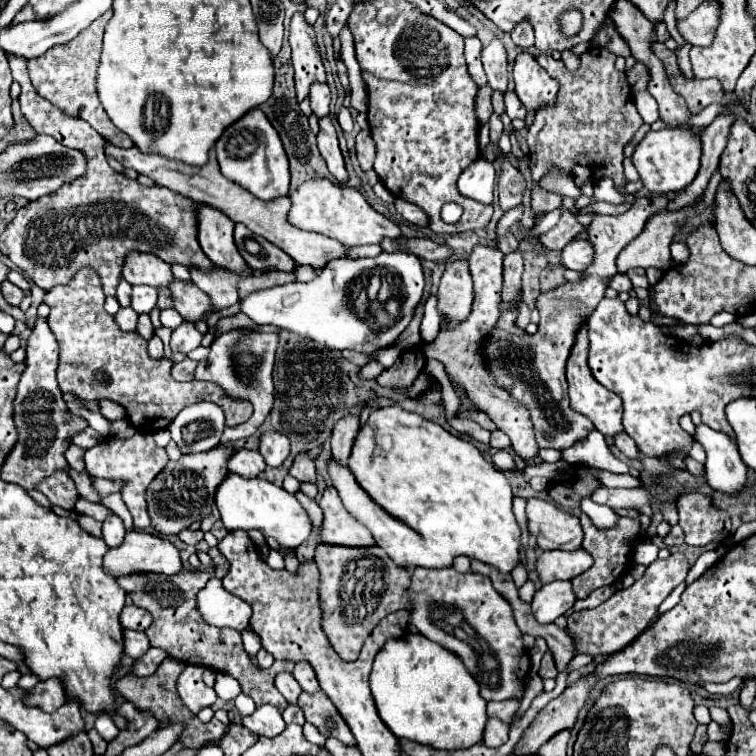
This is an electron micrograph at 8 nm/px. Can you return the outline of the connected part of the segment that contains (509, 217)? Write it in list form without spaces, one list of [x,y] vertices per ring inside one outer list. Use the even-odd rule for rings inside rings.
[[[519,204],[519,206],[507,210],[507,212],[501,216],[501,220],[499,220],[499,224],[497,224],[497,240],[499,240],[501,236],[505,236],[505,234],[509,232],[509,228],[521,220],[523,212],[525,212],[525,206]]]

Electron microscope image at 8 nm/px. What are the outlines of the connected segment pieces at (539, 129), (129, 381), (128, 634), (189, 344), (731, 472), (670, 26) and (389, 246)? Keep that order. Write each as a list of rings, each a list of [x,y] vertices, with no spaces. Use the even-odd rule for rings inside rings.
[[[589,48],[579,56],[581,64],[575,72],[567,70],[563,60],[555,60],[551,54],[539,54],[537,62],[549,72],[553,80],[559,82],[557,102],[537,110],[533,124],[529,126],[529,166],[533,172],[533,192],[531,206],[533,212],[551,212],[561,206],[561,196],[539,188],[539,178],[547,172],[551,164],[557,164],[567,174],[571,174],[581,186],[585,180],[597,182],[601,178],[613,178],[621,194],[625,186],[623,178],[623,146],[633,138],[637,128],[643,124],[635,104],[631,86],[623,72],[615,70],[615,54],[605,48]]]
[[[81,268],[75,278],[67,285],[58,285],[49,290],[43,298],[45,304],[51,306],[51,314],[47,318],[57,342],[59,342],[59,368],[57,368],[57,380],[61,390],[67,392],[75,392],[79,398],[83,400],[91,400],[91,398],[107,398],[107,400],[115,400],[119,404],[123,404],[127,408],[129,420],[133,426],[137,426],[137,430],[145,430],[145,432],[155,432],[163,426],[169,426],[169,422],[189,404],[193,402],[201,402],[206,400],[214,402],[223,408],[225,420],[227,424],[239,424],[245,422],[251,416],[251,402],[243,400],[243,398],[232,399],[225,394],[225,390],[219,390],[219,386],[215,386],[213,382],[201,382],[201,380],[191,380],[191,382],[177,382],[171,376],[171,362],[169,360],[157,360],[151,358],[147,352],[147,340],[141,338],[135,332],[123,332],[117,322],[115,316],[107,314],[103,304],[105,304],[105,294],[99,286],[99,278],[91,268]],[[135,410],[139,410],[145,420],[135,422]]]
[[[123,630],[123,646],[125,646],[125,654],[137,660],[139,656],[145,654],[145,650],[149,650],[149,638],[145,636],[145,632]]]
[[[183,322],[171,334],[171,350],[181,352],[181,354],[189,354],[197,346],[201,346],[201,340],[203,340],[203,334],[191,322]]]
[[[705,424],[697,426],[693,438],[699,440],[707,452],[705,470],[709,486],[719,492],[741,490],[745,486],[747,466],[741,462],[735,442],[727,434],[721,434]]]
[[[675,1],[669,3],[668,7],[664,12],[664,22],[667,26],[667,30],[670,33],[671,37],[677,42],[678,48],[680,48],[681,46],[685,45],[685,40],[680,35],[676,27],[677,20],[675,17],[675,8],[676,8]]]
[[[385,238],[385,242],[381,242],[381,248],[385,252],[391,250],[401,250],[401,252],[411,252],[419,258],[437,262],[437,260],[447,260],[451,256],[451,250],[447,246],[441,246],[429,238]]]

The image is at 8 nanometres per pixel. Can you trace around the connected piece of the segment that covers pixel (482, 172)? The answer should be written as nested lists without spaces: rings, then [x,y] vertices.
[[[483,156],[477,158],[475,162],[471,162],[471,166],[461,174],[459,182],[457,182],[461,194],[483,202],[483,204],[491,204],[493,202],[493,186],[495,186],[495,168],[489,160],[485,160]]]

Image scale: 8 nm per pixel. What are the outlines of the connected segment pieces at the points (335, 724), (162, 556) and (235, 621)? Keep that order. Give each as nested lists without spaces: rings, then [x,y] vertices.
[[[315,692],[315,694],[301,694],[299,696],[299,708],[305,714],[305,720],[315,724],[323,736],[333,736],[341,740],[347,746],[355,746],[355,738],[333,706],[333,702],[327,698],[325,692]]]
[[[129,530],[125,534],[123,544],[117,546],[117,548],[111,548],[105,554],[103,566],[115,578],[117,576],[123,576],[123,574],[133,574],[133,572],[159,572],[159,574],[171,576],[171,574],[177,574],[183,568],[183,562],[181,562],[181,556],[179,556],[177,546],[173,542],[169,542],[167,538],[157,536],[157,534],[149,534],[149,532]]]
[[[211,578],[207,586],[197,594],[197,610],[205,622],[213,626],[227,626],[235,630],[245,630],[251,618],[251,606],[245,600],[229,594],[219,578]]]

